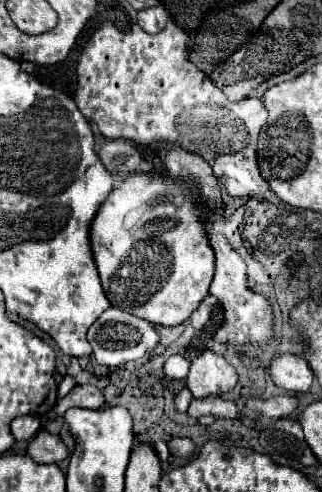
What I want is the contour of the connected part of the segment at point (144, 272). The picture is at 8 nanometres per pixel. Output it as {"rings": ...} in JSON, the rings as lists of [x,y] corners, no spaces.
{"rings":[[[136,171],[124,177],[100,205],[90,225],[90,247],[102,281],[102,289],[110,303],[126,313],[150,321],[152,325],[180,325],[198,309],[208,295],[214,277],[216,257],[208,241],[206,223],[210,221],[208,205],[202,201],[196,179],[176,179],[158,173]]]}

